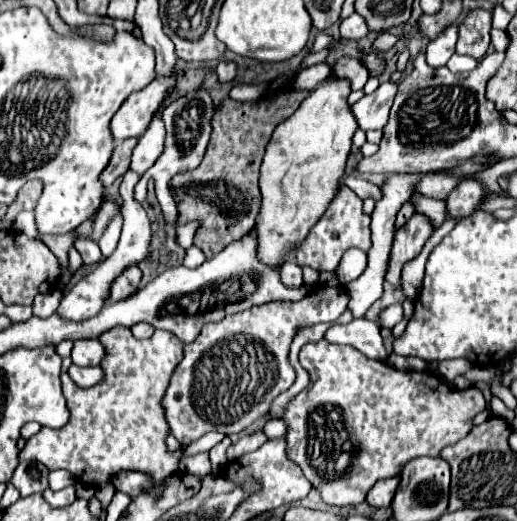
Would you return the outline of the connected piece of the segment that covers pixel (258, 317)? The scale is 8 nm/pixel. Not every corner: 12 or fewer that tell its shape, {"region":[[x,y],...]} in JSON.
{"region":[[342,285],[206,323],[162,401],[182,445],[234,435],[296,379],[296,331]]}

